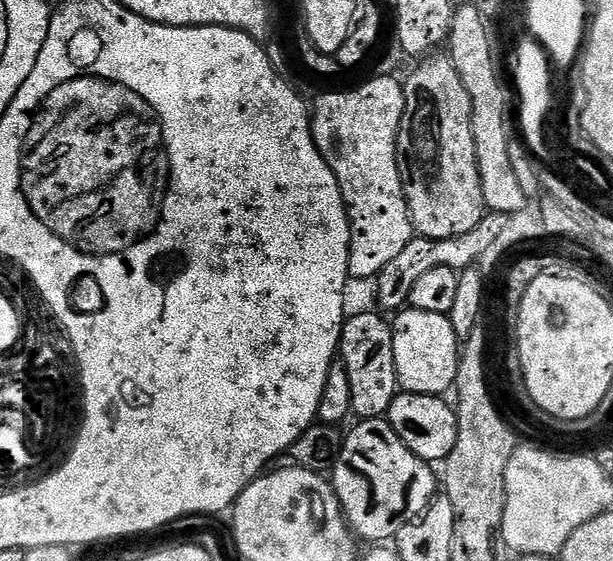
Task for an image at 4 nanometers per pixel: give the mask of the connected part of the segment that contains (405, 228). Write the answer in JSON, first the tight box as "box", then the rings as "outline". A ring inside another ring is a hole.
{"box":[311,76,414,279],"outline":[[[379,76],[374,80],[368,80],[361,88],[356,88],[353,92],[328,92],[320,101],[317,102],[316,108],[311,113],[312,137],[316,145],[322,149],[324,159],[327,160],[332,171],[336,173],[336,181],[340,184],[340,189],[344,195],[344,205],[348,207],[348,221],[350,222],[350,262],[348,263],[348,275],[354,279],[370,279],[379,276],[381,270],[390,263],[399,252],[405,248],[408,243],[414,239],[414,229],[412,219],[408,213],[408,203],[404,197],[404,183],[400,177],[400,167],[396,157],[396,143],[398,142],[398,130],[402,122],[404,113],[404,85],[396,76]]]}

